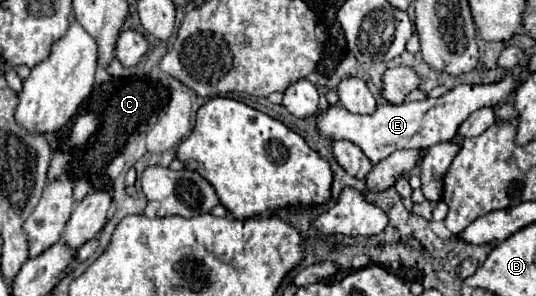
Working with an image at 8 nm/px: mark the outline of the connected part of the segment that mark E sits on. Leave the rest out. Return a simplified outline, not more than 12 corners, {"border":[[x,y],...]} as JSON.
{"border":[[514,75],[456,85],[438,99],[380,105],[364,117],[332,105],[316,117],[332,141],[372,163],[450,141],[480,107],[502,105]]}

